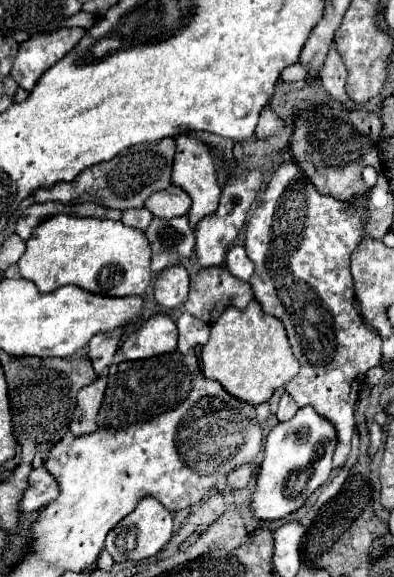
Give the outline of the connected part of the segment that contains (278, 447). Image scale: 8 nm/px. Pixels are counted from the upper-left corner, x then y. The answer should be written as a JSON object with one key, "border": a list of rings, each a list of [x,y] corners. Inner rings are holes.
{"border":[[[303,406],[291,420],[279,422],[265,440],[265,458],[259,466],[257,486],[251,494],[253,516],[257,520],[281,520],[299,510],[307,496],[329,480],[335,444],[337,434],[333,424],[311,410],[311,406]]]}

